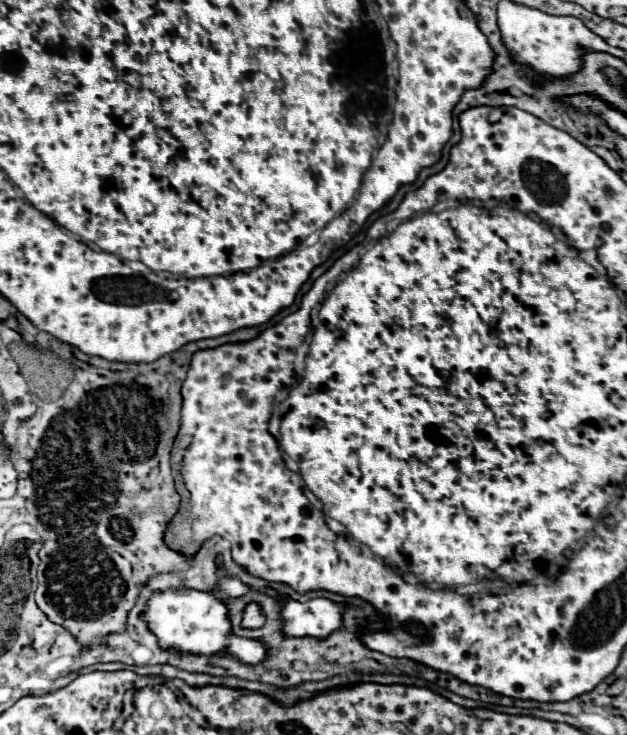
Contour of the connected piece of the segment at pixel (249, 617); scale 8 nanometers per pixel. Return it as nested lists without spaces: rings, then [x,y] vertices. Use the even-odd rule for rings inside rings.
[[[257,604],[247,606],[241,626],[243,626],[243,628],[261,628],[261,626],[263,626],[263,622],[265,622],[265,618],[263,618],[263,614],[261,614],[259,606],[257,606]]]

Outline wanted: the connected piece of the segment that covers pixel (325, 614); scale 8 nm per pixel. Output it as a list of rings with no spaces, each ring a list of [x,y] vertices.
[[[281,598],[283,634],[295,638],[327,640],[335,630],[343,626],[345,608],[329,598],[313,598],[309,602],[297,602],[293,598]]]

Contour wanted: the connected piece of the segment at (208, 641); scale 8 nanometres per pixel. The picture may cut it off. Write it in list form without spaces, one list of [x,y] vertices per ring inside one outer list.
[[[223,572],[219,582],[211,590],[193,590],[193,588],[169,588],[161,592],[153,592],[147,600],[147,610],[139,616],[147,628],[157,636],[159,646],[163,650],[185,652],[195,656],[213,656],[223,654],[237,658],[247,666],[257,666],[267,660],[267,646],[261,640],[241,638],[231,634],[229,608],[223,598],[241,598],[251,588],[241,580]]]

